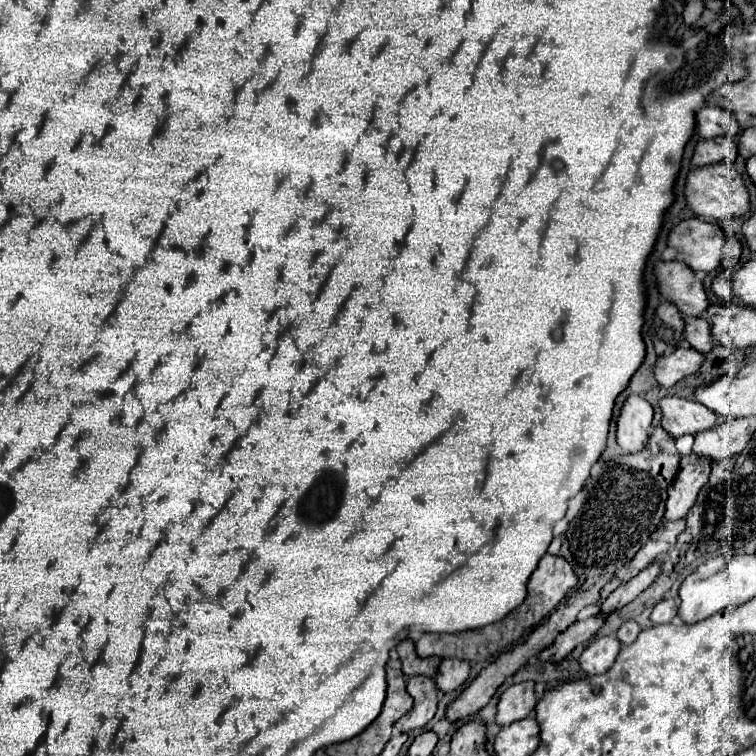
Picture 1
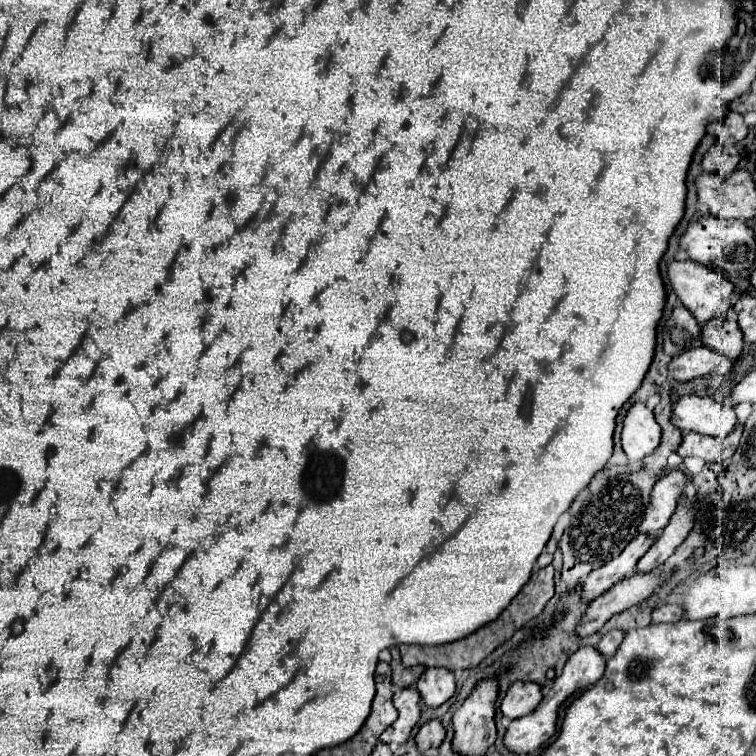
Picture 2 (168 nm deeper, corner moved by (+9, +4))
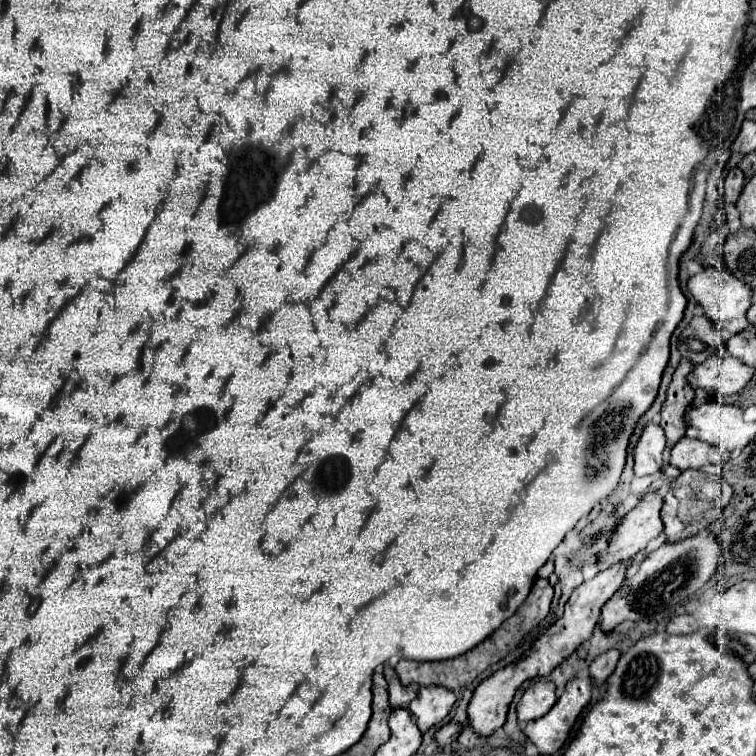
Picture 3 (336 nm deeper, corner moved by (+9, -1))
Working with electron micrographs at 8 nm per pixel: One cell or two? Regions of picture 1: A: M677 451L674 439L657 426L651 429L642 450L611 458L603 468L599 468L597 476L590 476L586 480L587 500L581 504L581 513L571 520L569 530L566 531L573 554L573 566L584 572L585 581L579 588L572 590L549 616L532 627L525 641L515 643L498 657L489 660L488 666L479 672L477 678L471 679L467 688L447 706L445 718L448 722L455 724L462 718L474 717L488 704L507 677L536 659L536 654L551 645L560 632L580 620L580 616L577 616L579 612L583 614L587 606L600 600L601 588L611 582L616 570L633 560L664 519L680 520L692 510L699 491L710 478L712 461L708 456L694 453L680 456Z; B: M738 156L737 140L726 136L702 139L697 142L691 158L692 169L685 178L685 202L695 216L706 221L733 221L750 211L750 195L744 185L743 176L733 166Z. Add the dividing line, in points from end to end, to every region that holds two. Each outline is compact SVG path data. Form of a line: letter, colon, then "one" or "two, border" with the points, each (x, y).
A: two, border (682, 456), (679, 460), (674, 480), (667, 488), (664, 518)
B: two, border (732, 164), (719, 161), (698, 165), (692, 169)

